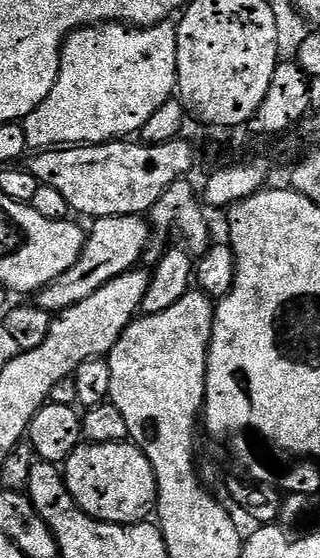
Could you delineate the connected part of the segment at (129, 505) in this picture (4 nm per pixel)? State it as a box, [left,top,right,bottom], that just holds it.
[62,441,159,526]

